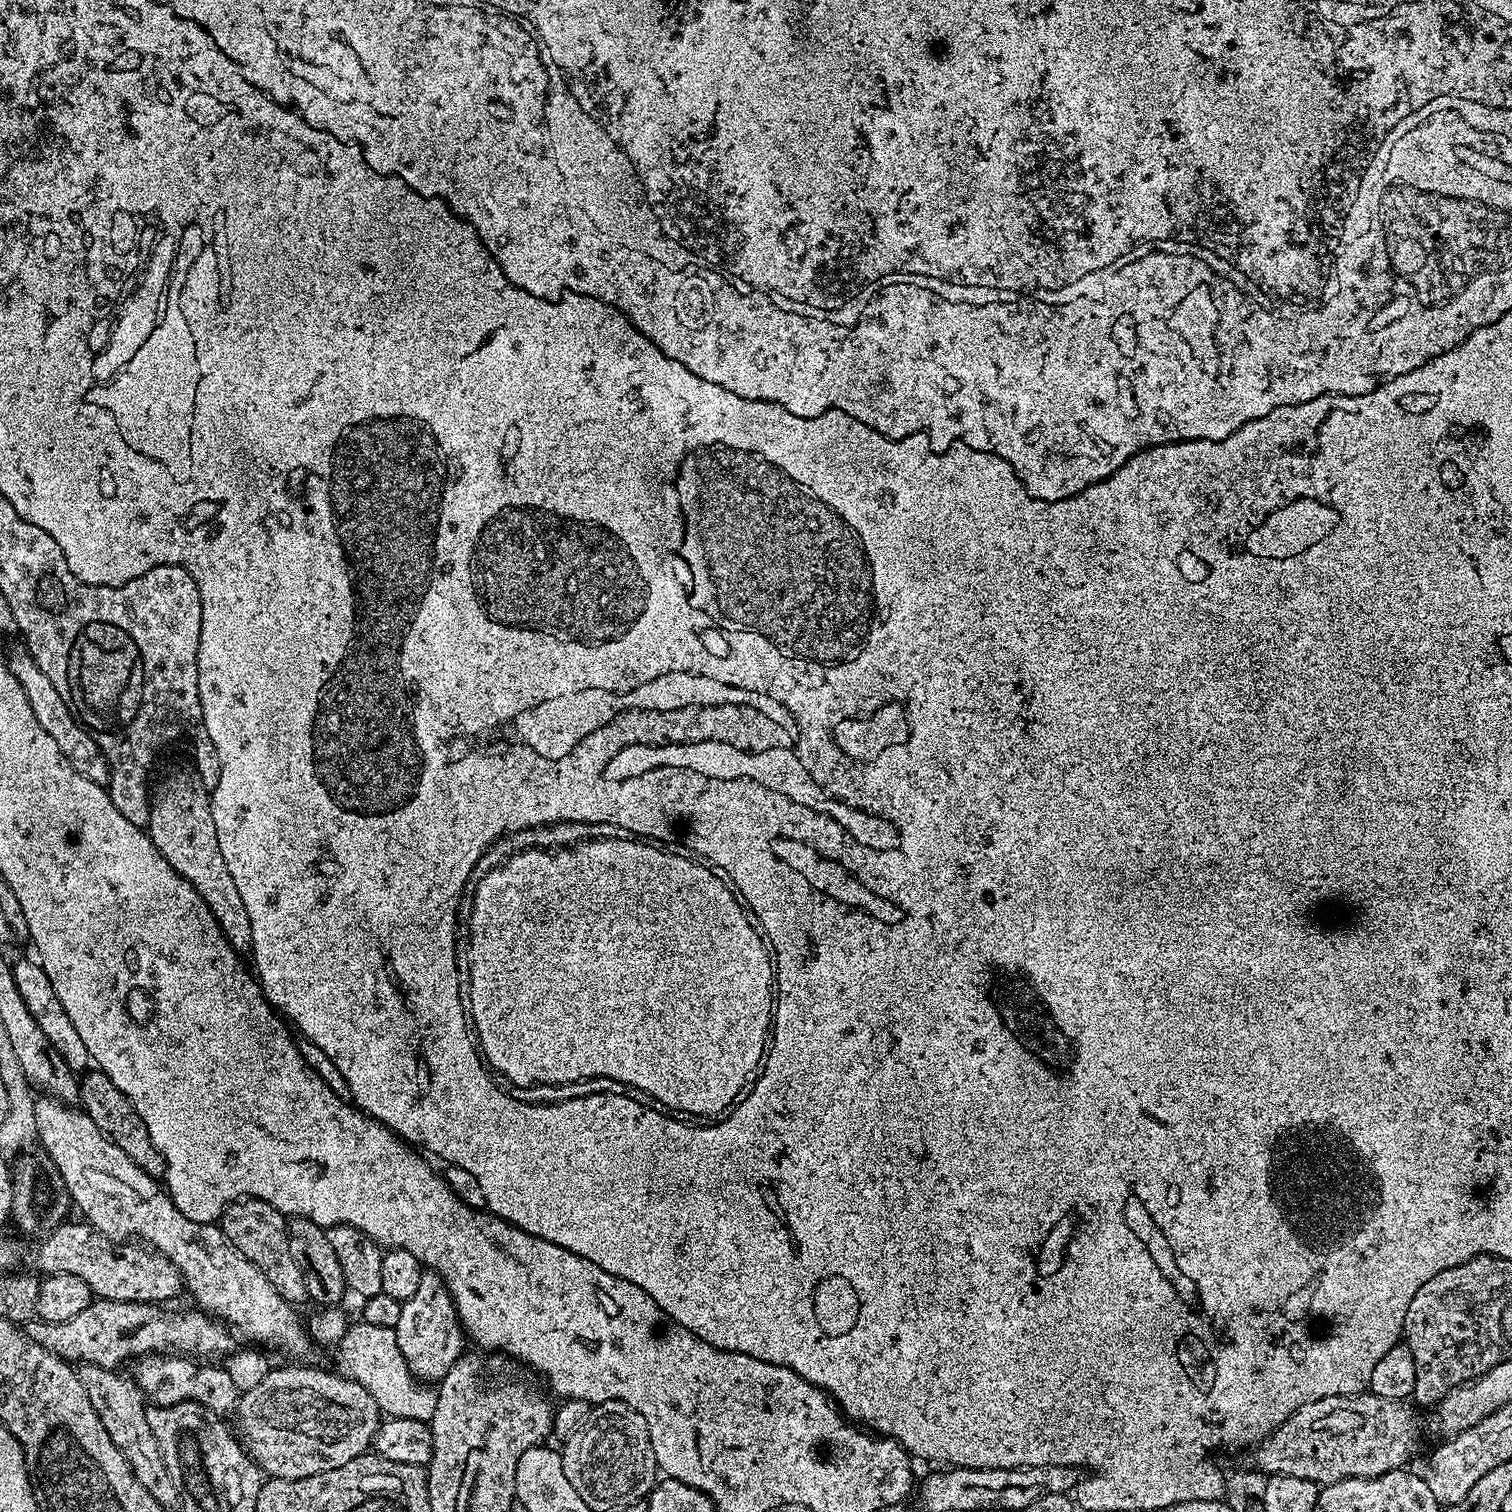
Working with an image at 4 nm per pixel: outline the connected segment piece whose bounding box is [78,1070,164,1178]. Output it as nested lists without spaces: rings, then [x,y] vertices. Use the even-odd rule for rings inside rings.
[[[89,1070],[83,1073],[79,1077],[79,1082],[80,1098],[78,1102],[83,1112],[104,1131],[105,1136],[114,1142],[114,1146],[118,1146],[122,1150],[122,1154],[126,1154],[126,1158],[130,1158],[130,1162],[134,1162],[134,1166],[141,1168],[147,1176],[163,1177],[162,1154],[158,1150],[158,1146],[154,1146],[154,1142],[150,1138],[150,1130],[146,1130],[146,1122],[142,1122],[142,1118],[138,1118],[138,1110],[134,1110],[130,1098],[126,1098],[126,1094],[122,1094],[122,1090],[118,1090],[118,1086],[114,1086],[114,1082],[110,1082],[108,1075],[99,1070]]]

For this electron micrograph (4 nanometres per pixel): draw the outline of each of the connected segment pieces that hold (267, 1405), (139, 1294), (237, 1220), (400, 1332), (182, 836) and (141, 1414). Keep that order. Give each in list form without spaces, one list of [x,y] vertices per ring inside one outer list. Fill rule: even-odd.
[[[273,1367],[258,1386],[239,1393],[236,1402],[239,1439],[261,1473],[273,1480],[310,1478],[346,1466],[373,1447],[382,1419],[374,1398],[359,1382],[320,1368],[296,1367]]]
[[[60,1224],[32,1252],[32,1264],[44,1276],[74,1274],[101,1300],[129,1300],[135,1304],[160,1304],[182,1292],[179,1270],[161,1252],[140,1242],[113,1242],[91,1224]]]
[[[244,1198],[225,1208],[218,1221],[218,1227],[246,1259],[254,1262],[254,1266],[258,1266],[262,1270],[262,1274],[270,1280],[270,1286],[274,1286],[276,1293],[287,1304],[301,1306],[300,1304],[307,1305],[309,1303],[302,1270],[298,1270],[298,1265],[294,1263],[294,1257],[290,1254],[288,1220],[284,1213],[274,1206],[270,1206],[270,1202]]]
[[[421,1271],[418,1290],[400,1305],[395,1331],[398,1347],[413,1377],[420,1382],[439,1382],[466,1351],[466,1337],[444,1280],[435,1271]]]
[[[195,771],[172,772],[160,785],[155,785],[150,796],[150,818],[146,829],[148,837],[152,840],[152,845],[174,866],[174,870],[210,906],[210,914],[218,922],[221,934],[230,942],[230,946],[235,952],[248,954],[252,951],[252,927],[250,926],[250,914],[246,914],[246,906],[242,906],[242,897],[238,895],[238,889],[234,883],[234,878],[230,878],[230,870],[226,870],[226,862],[222,859],[222,850],[218,850],[218,830],[214,830],[214,814],[212,813],[212,798],[209,789],[202,786],[199,776]]]
[[[81,1363],[78,1371],[80,1381],[86,1390],[86,1398],[90,1398],[90,1406],[94,1406],[94,1414],[106,1426],[106,1434],[110,1434],[110,1442],[118,1446],[122,1458],[132,1468],[134,1478],[150,1490],[150,1498],[157,1500],[166,1510],[172,1510],[180,1503],[180,1495],[174,1486],[174,1478],[170,1478],[170,1470],[166,1470],[166,1462],[162,1462],[162,1450],[158,1446],[158,1438],[154,1438],[154,1430],[150,1430],[148,1421],[149,1405],[146,1397],[131,1375],[114,1368],[103,1368],[93,1364]]]

